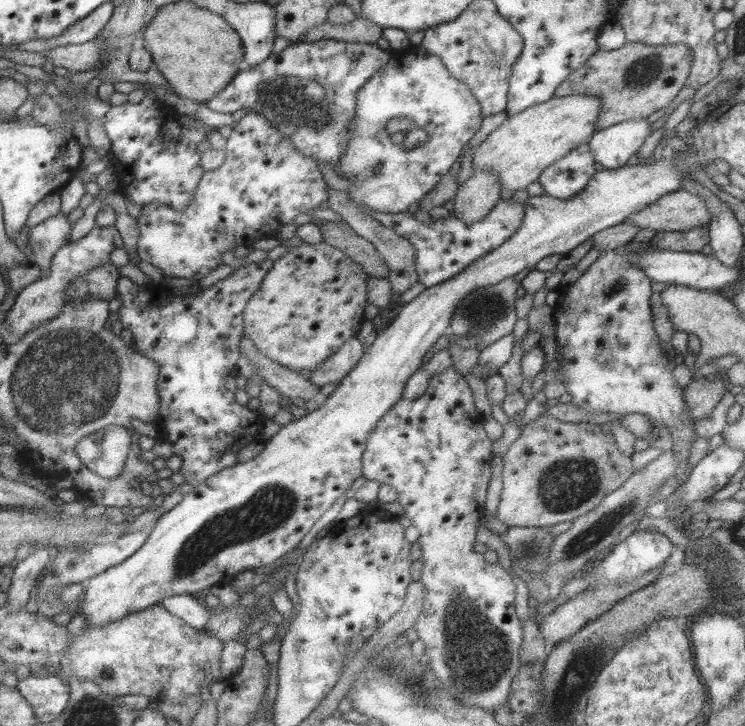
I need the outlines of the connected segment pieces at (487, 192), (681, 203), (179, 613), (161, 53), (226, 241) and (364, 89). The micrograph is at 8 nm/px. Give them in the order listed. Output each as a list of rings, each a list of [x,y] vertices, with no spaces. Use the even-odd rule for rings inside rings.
[[[475,171],[457,187],[453,196],[453,215],[467,223],[479,221],[500,199],[501,185],[495,171]]]
[[[679,189],[671,193],[663,194],[651,202],[649,206],[629,214],[623,223],[631,223],[637,225],[637,228],[652,228],[656,231],[681,231],[695,228],[695,226],[703,226],[707,224],[711,218],[711,213],[707,209],[707,203],[699,197],[699,195],[688,193],[686,190]]]
[[[175,594],[161,599],[159,602],[169,614],[182,620],[186,626],[194,630],[202,630],[209,620],[212,610],[199,604],[190,594]]]
[[[179,1],[153,9],[143,28],[145,49],[158,71],[179,98],[199,103],[215,97],[243,70],[243,50],[235,29],[209,10]]]
[[[248,111],[243,117],[239,118],[235,122],[235,127],[232,128],[229,137],[225,142],[225,161],[218,168],[204,172],[197,183],[195,193],[192,194],[189,203],[185,205],[185,209],[181,211],[175,211],[167,205],[163,205],[157,201],[151,201],[140,207],[140,215],[137,218],[137,230],[139,230],[139,237],[137,237],[137,255],[143,262],[148,262],[159,268],[165,279],[170,277],[175,278],[188,278],[199,282],[200,278],[205,277],[210,271],[215,269],[219,264],[222,264],[221,254],[231,248],[237,248],[237,246],[251,247],[251,244],[256,240],[263,240],[263,238],[274,237],[281,226],[290,224],[291,220],[297,216],[297,214],[305,213],[307,210],[313,210],[313,208],[319,207],[321,202],[327,200],[327,184],[323,180],[323,175],[319,171],[317,164],[311,158],[303,157],[295,150],[292,150],[292,145],[286,142],[285,138],[267,122],[267,118],[259,116],[259,113],[255,111]]]
[[[411,46],[401,52],[391,50],[390,54],[390,62],[377,70],[357,92],[355,118],[349,126],[351,136],[340,157],[337,175],[351,183],[347,198],[357,207],[398,213],[422,200],[423,195],[449,172],[484,116],[464,83],[452,78],[439,58],[428,54],[421,46]],[[393,117],[411,120],[429,136],[427,142],[411,150],[392,144],[385,125]]]

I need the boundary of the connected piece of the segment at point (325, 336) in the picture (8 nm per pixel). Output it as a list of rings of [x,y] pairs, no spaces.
[[[322,241],[291,247],[273,261],[259,283],[259,289],[247,301],[242,312],[244,334],[263,357],[300,374],[311,372],[343,342],[358,334],[365,320],[363,308],[366,305],[367,277],[368,274],[357,262]]]

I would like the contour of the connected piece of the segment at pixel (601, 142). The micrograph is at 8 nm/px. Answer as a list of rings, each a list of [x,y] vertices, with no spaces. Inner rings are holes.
[[[633,118],[597,129],[587,144],[595,163],[605,169],[626,165],[629,157],[638,152],[645,136],[651,132],[647,118]]]

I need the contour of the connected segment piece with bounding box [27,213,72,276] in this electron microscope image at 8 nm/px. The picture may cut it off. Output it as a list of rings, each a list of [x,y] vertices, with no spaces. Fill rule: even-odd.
[[[57,213],[29,229],[27,236],[29,249],[33,251],[33,262],[40,269],[41,276],[49,274],[49,266],[55,250],[63,246],[69,238],[72,226],[67,220],[68,217],[63,213]]]

